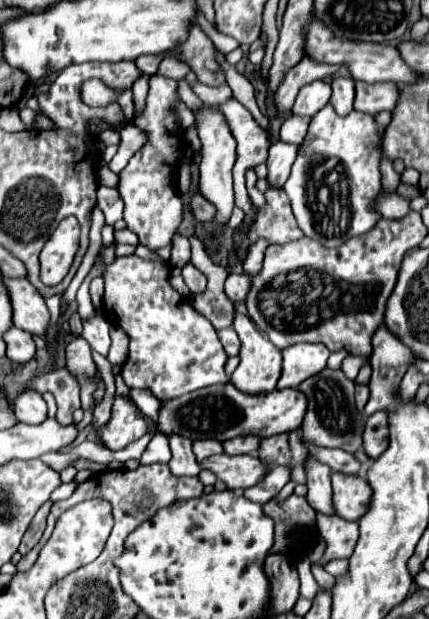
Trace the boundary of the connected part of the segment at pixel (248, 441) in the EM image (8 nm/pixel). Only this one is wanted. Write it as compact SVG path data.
M247 435L229 439L227 443L223 443L223 447L225 447L225 453L229 455L251 455L251 453L257 453L259 443L261 443L259 437Z

